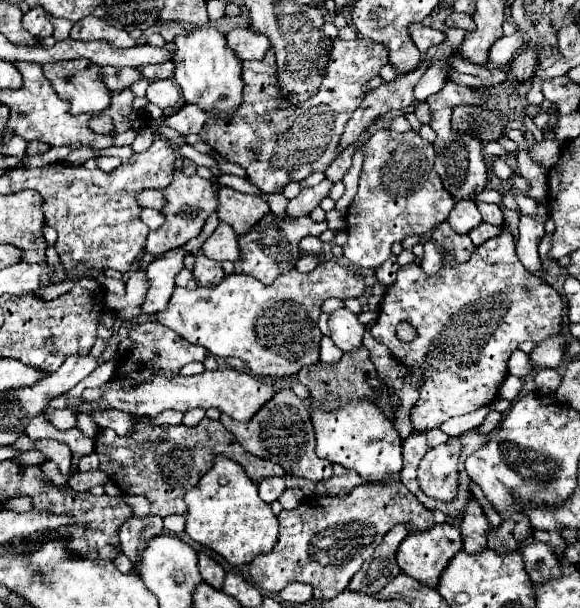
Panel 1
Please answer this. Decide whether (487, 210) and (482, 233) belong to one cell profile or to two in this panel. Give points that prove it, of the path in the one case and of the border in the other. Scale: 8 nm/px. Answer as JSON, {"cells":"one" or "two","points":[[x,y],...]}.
{"cells":"two","points":[[483,222],[489,223],[491,226],[502,228]]}

